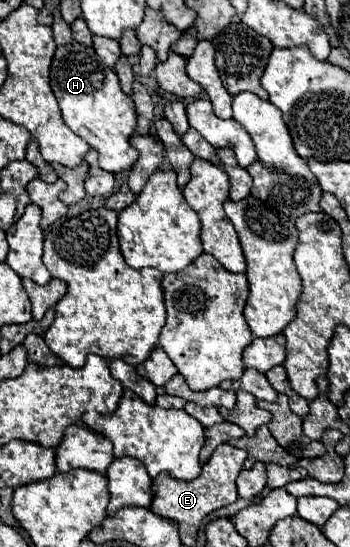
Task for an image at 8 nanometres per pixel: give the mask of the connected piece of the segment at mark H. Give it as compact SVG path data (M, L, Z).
M71 42L59 46L53 56L51 88L65 124L99 152L99 166L113 174L131 170L139 158L139 152L129 142L137 128L137 112L133 100L119 88L115 70L103 64L91 46Z

